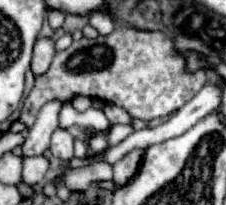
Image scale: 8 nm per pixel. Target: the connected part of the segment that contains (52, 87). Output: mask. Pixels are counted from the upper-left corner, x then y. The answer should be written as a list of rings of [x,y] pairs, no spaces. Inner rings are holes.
[[[130,26],[116,28],[110,36],[96,40],[82,38],[70,48],[56,52],[50,68],[36,76],[36,84],[24,100],[20,122],[28,128],[36,122],[40,108],[46,102],[68,102],[74,96],[90,96],[126,108],[132,118],[154,120],[168,116],[182,108],[206,84],[206,72],[188,74],[184,70],[184,56],[162,32],[146,32]]]

